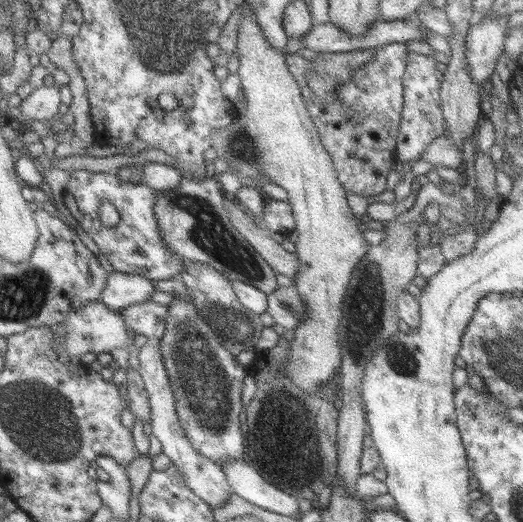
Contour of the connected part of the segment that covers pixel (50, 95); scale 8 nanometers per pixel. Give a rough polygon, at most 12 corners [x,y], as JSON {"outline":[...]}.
{"outline":[[47,81],[21,100],[20,120],[48,123],[60,104],[57,86]]}

